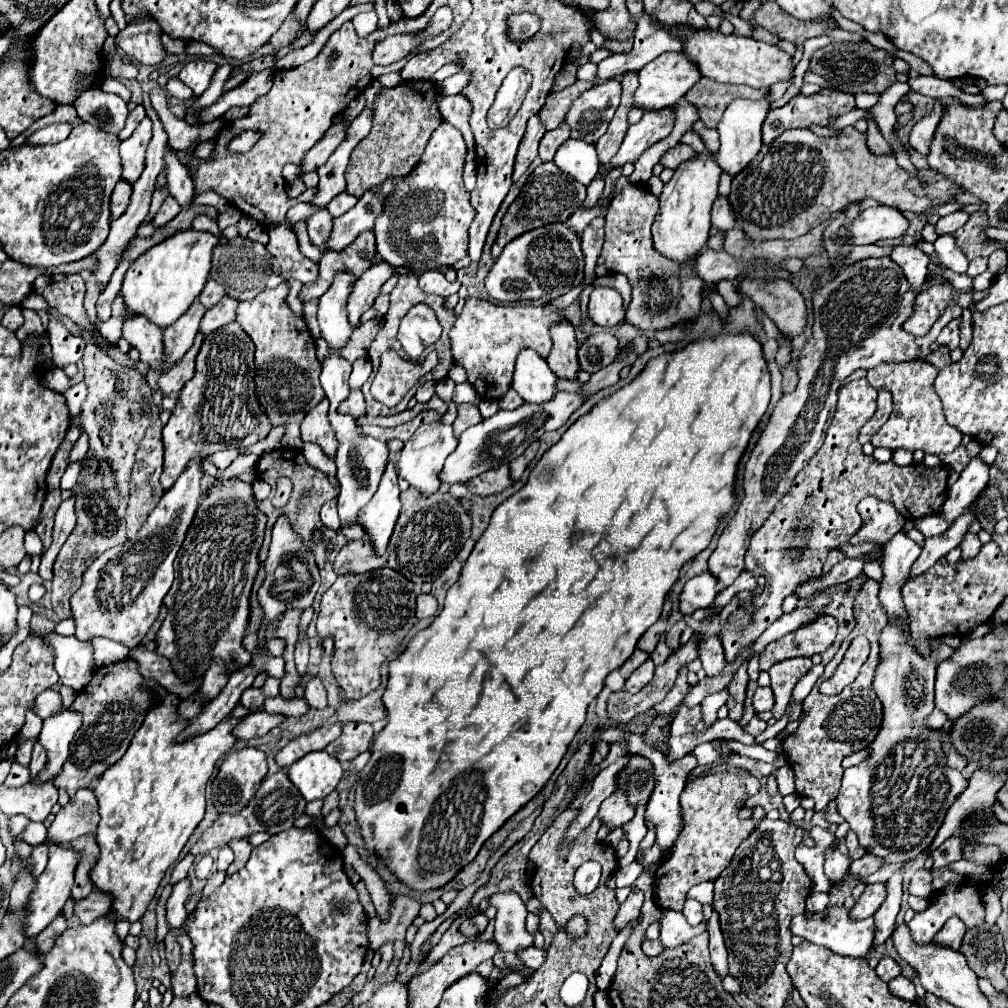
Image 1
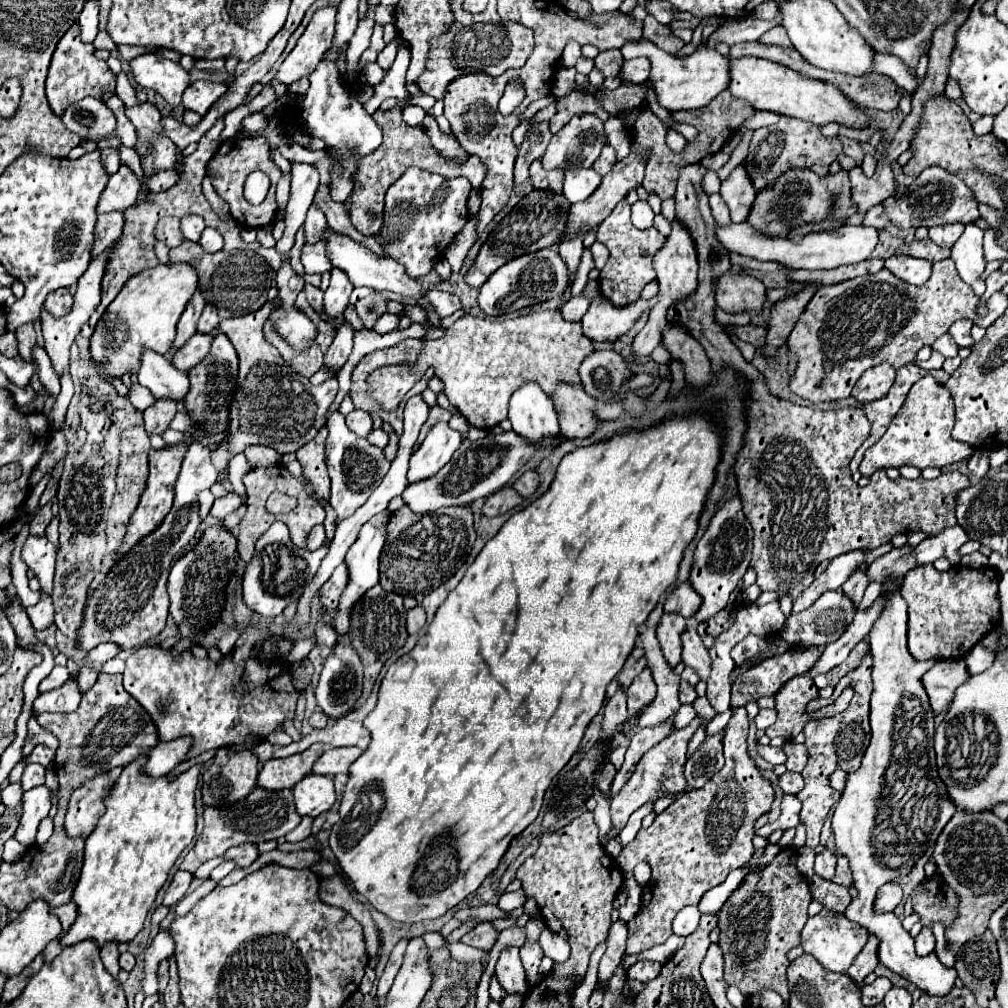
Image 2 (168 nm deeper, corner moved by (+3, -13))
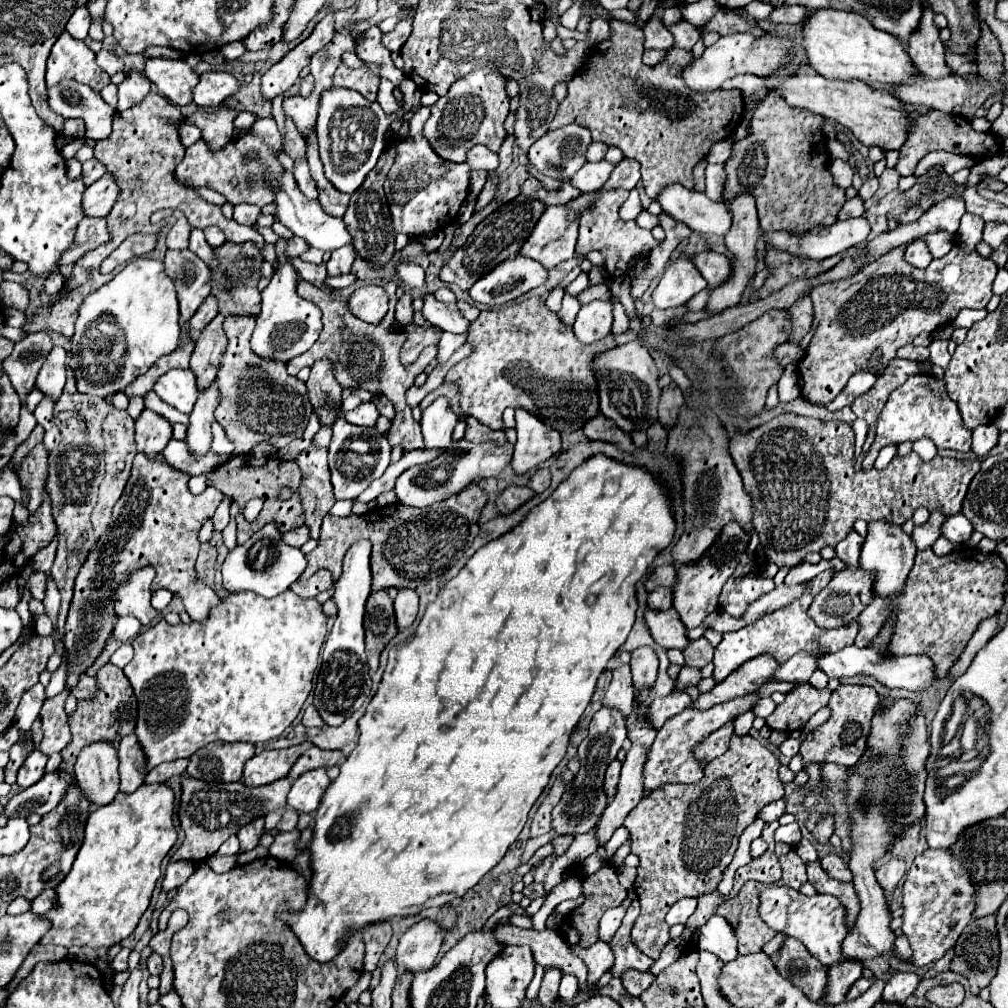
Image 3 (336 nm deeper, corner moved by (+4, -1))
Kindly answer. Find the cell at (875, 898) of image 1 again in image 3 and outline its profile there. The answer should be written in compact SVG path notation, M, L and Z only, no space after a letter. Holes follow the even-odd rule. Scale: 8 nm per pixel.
M891 859L885 865L881 865L877 869L877 883L885 889L885 891L893 891L895 885L899 883L899 879L905 873L905 863L901 859Z

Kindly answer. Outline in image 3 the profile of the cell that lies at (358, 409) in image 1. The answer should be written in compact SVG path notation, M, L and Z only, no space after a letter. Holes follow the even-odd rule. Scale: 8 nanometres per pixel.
M361 403L359 407L355 407L353 411L347 411L343 415L349 423L353 425L361 425L361 427L373 427L377 417L379 417L379 411L375 407L375 403Z

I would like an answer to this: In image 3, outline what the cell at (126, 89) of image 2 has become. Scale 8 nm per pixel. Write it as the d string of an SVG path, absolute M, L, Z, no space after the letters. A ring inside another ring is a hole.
M105 49L97 53L97 65L103 71L107 71L109 75L115 75L115 73L123 71L123 59L117 57L117 55L113 55L113 53L109 53L109 51L105 51Z

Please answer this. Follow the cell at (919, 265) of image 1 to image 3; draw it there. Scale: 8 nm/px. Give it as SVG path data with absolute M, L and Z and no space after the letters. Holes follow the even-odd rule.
M919 239L919 241L913 241L907 251L905 251L905 261L911 263L913 267L927 267L931 261L933 261L933 255L929 253L927 245Z

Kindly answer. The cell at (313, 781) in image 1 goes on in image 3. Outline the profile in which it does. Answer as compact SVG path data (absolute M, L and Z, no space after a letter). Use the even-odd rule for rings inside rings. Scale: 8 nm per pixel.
M313 769L299 775L287 795L287 805L299 813L313 813L319 807L329 783L331 779L325 769Z

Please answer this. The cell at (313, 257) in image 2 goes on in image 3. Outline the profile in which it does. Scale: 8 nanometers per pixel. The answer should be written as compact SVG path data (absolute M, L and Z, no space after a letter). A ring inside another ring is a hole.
M291 237L289 239L289 245L287 245L287 255L289 257L297 257L301 253L305 253L309 249L309 243L303 241L301 237Z

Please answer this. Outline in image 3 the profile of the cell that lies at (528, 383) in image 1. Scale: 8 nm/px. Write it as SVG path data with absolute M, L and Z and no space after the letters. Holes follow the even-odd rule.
M515 409L515 421L517 421L517 443L513 453L513 469L515 473L525 473L557 451L561 451L561 439L559 431L551 425L545 425L539 417L535 417L527 409Z

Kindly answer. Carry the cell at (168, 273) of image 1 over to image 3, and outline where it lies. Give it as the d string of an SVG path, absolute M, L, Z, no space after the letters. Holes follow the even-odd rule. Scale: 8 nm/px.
M139 257L129 261L109 283L105 283L101 289L97 289L83 301L75 325L75 335L71 337L73 357L69 359L69 367L75 369L77 389L89 395L101 395L109 399L113 393L123 391L133 381L133 377L145 373L161 355L171 353L177 345L179 345L179 305L175 283L165 273L163 261ZM107 341L115 343L113 349L117 349L119 355L107 357Z

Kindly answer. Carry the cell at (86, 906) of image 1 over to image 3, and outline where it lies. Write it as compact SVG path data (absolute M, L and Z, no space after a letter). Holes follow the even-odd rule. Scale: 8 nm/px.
M45 889L45 893L41 893L33 903L31 903L31 911L37 915L45 915L53 909L53 905L57 905L57 897L55 897L55 889Z

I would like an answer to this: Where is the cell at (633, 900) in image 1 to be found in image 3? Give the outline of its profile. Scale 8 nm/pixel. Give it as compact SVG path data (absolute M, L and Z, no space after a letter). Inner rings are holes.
M595 943L589 949L577 949L577 945L569 947L589 967L589 983L597 983L599 977L613 965L613 949L609 943Z

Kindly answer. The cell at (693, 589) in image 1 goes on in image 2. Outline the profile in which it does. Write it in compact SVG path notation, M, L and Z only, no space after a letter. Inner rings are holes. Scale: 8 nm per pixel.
M688 583L676 585L676 589L664 601L666 613L680 613L684 619L690 619L698 611L698 607L700 607L700 597Z

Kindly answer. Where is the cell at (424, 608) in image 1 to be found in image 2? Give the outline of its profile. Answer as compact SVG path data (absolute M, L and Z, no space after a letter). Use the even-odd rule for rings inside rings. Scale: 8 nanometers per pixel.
M420 605L406 611L406 629L408 629L410 635L418 633L424 627L424 623L426 623L426 613Z

